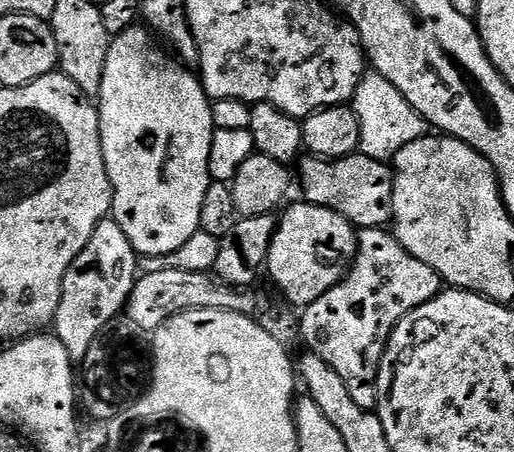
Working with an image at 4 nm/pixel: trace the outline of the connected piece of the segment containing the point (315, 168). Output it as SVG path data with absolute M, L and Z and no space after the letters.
M311 154L299 157L298 184L304 187L303 199L309 204L342 214L357 229L383 228L392 224L394 214L394 172L385 161L353 154L336 160Z

